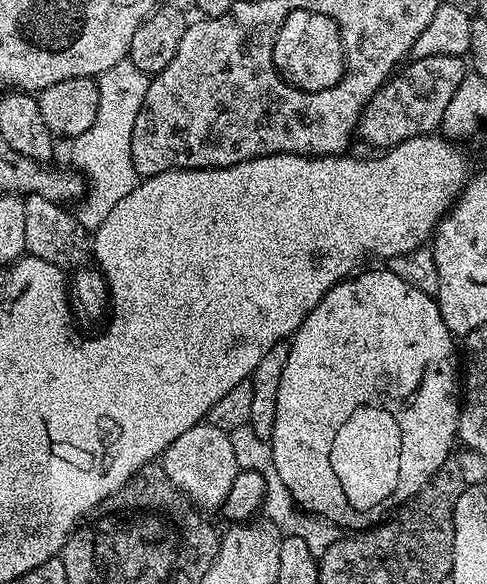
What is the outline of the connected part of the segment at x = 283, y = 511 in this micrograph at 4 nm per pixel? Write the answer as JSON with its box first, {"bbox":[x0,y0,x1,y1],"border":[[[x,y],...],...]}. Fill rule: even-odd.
{"bbox":[228,423,341,558],"border":[[[246,423],[238,426],[238,430],[229,432],[228,437],[230,438],[230,446],[234,446],[234,458],[238,462],[238,466],[243,471],[257,472],[264,476],[266,490],[264,491],[263,515],[270,522],[274,522],[274,526],[278,526],[278,530],[284,536],[302,538],[302,542],[306,542],[306,546],[310,546],[310,550],[317,558],[323,556],[327,548],[334,546],[337,540],[341,539],[341,529],[328,520],[323,520],[320,516],[304,511],[296,503],[290,490],[286,490],[286,482],[282,482],[282,478],[278,478],[278,470],[274,466],[274,458],[272,457],[271,443],[268,440],[258,438],[258,434],[254,434],[251,424]]]}

